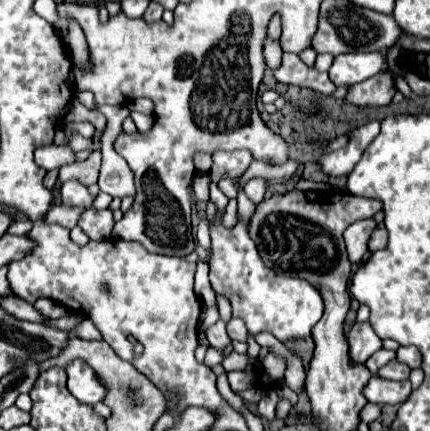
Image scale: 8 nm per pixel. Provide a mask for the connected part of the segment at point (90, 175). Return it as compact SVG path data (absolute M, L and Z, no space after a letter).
M92 152L88 160L72 164L72 166L62 166L60 168L60 182L68 182L68 180L78 180L84 186L90 186L98 180L98 172L100 172L100 162L102 156L100 152Z

